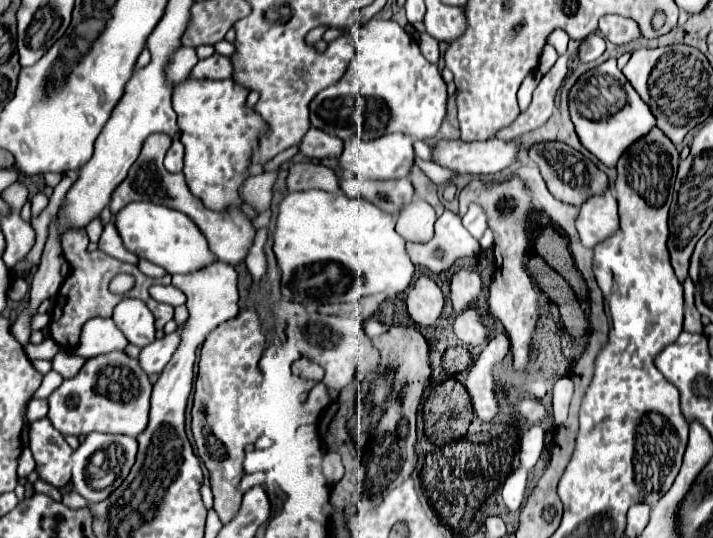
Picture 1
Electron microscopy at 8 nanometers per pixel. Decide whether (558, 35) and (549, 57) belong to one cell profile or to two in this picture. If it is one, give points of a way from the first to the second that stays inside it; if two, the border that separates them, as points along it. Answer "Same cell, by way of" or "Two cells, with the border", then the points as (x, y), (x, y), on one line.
Two cells, with the border (547, 44), (551, 44), (552, 46), (554, 46), (556, 52), (559, 55)

